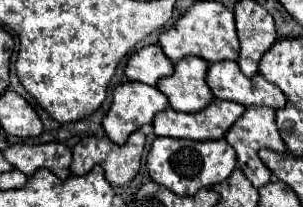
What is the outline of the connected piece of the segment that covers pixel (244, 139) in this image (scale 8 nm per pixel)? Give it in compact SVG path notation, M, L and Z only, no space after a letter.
M247 108L245 114L229 128L229 132L225 134L225 140L233 146L233 150L237 152L237 162L241 166L241 170L251 178L251 180L257 180L259 186L263 184L269 184L271 182L271 170L261 162L259 158L259 150L261 148L269 148L273 152L285 152L285 144L281 140L281 134L277 130L277 124L275 124L275 112L271 108Z

